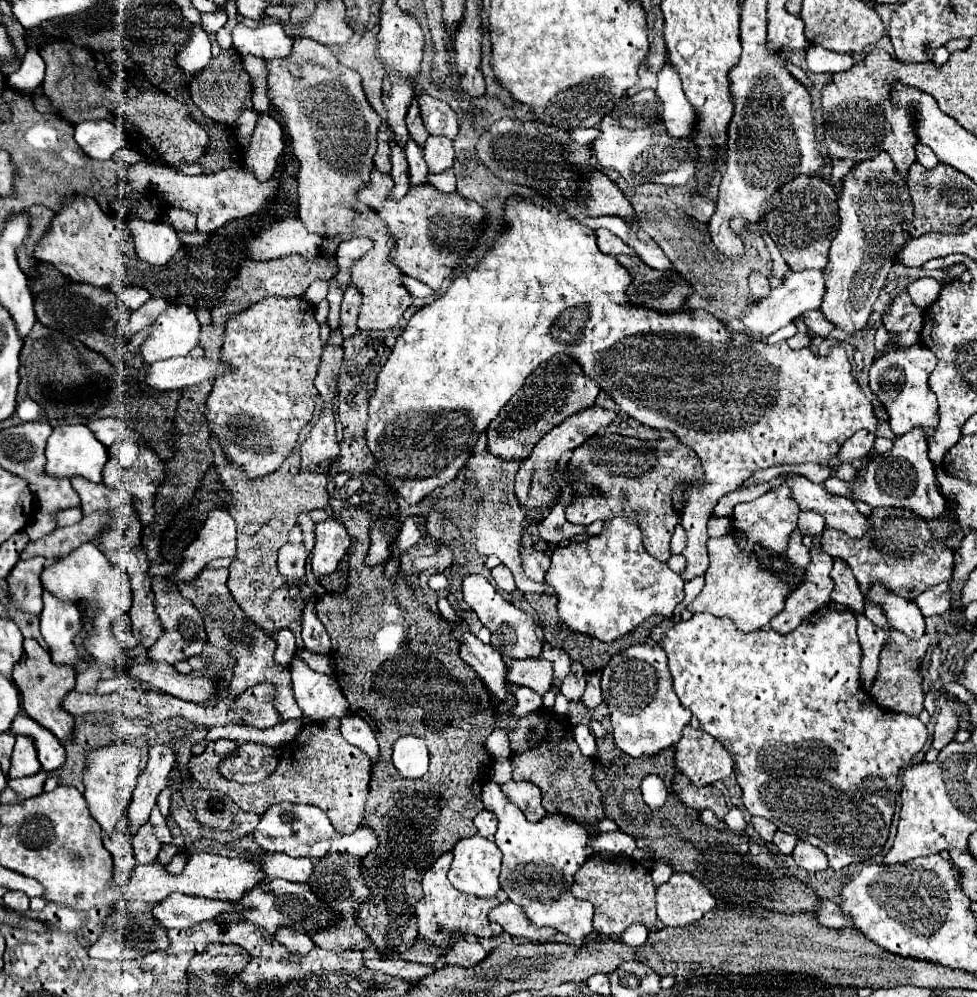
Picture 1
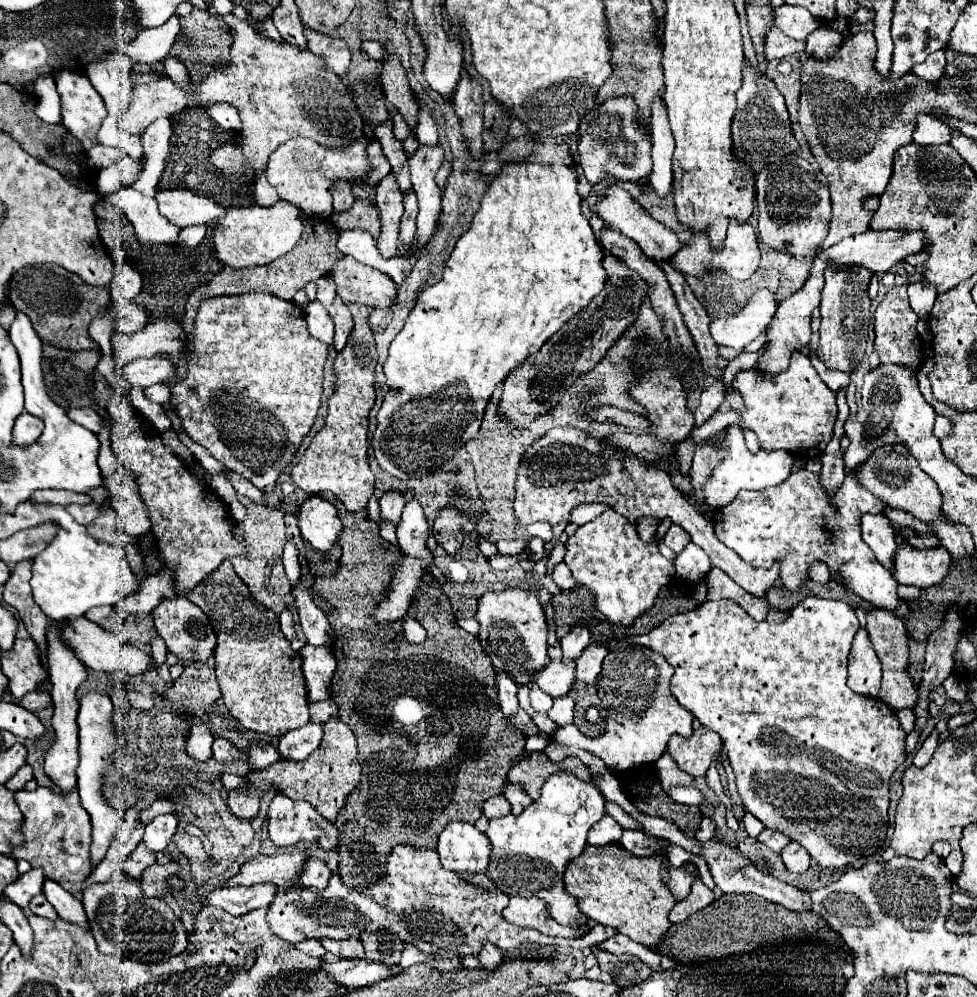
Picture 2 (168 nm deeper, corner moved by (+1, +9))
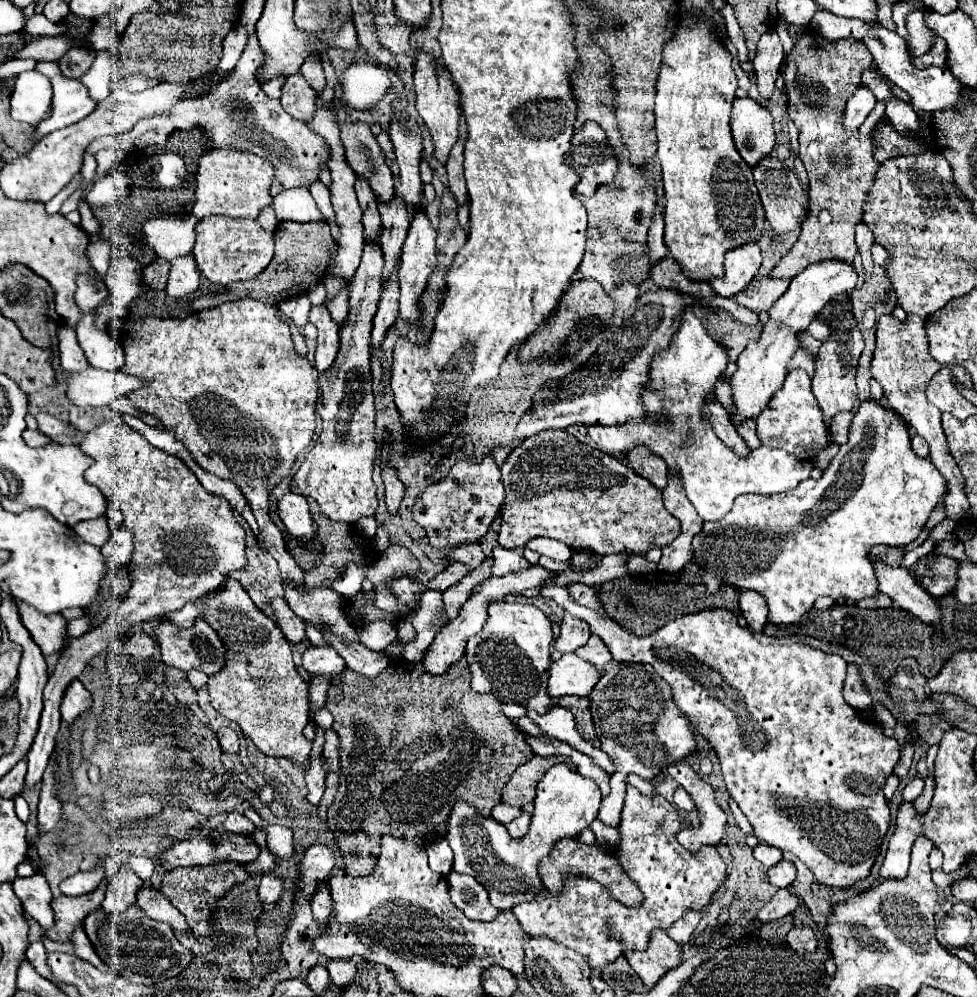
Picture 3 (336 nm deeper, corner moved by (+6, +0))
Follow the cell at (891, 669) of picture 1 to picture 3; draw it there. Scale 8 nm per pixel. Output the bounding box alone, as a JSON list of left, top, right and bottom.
[916,554,958,598]

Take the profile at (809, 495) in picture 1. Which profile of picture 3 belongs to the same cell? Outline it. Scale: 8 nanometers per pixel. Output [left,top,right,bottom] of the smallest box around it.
[874,560,940,626]

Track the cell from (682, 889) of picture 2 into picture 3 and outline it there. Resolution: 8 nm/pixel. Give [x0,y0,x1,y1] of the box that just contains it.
[512,786,726,970]

